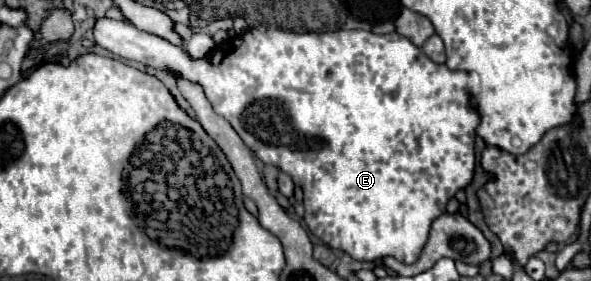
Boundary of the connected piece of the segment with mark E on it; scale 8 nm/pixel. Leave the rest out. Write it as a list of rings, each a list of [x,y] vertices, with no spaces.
[[[101,17],[101,19],[97,19],[95,21],[95,27],[93,27],[93,39],[95,39],[95,43],[99,45],[99,47],[103,47],[103,49],[107,49],[107,51],[111,51],[111,53],[115,53],[115,55],[121,55],[123,59],[133,59],[133,61],[141,61],[141,63],[145,63],[145,65],[151,65],[151,67],[155,67],[155,69],[163,69],[163,71],[167,71],[167,73],[171,73],[171,69],[173,71],[177,71],[181,77],[185,77],[185,79],[189,79],[189,81],[197,81],[199,85],[203,85],[203,89],[205,89],[205,95],[207,95],[207,99],[211,101],[211,105],[213,105],[213,109],[217,111],[217,113],[221,113],[231,125],[233,125],[233,129],[239,133],[239,137],[245,141],[245,145],[257,155],[257,159],[261,159],[265,165],[275,165],[277,169],[281,169],[283,173],[287,173],[291,179],[293,179],[293,183],[297,185],[297,187],[301,187],[303,189],[303,203],[305,203],[305,223],[307,223],[307,227],[309,227],[309,231],[315,235],[315,237],[319,237],[325,245],[329,245],[329,247],[333,247],[333,249],[339,249],[339,251],[345,251],[345,253],[349,253],[353,259],[357,259],[357,261],[381,261],[383,257],[395,257],[397,261],[401,261],[401,263],[407,263],[407,265],[411,265],[411,263],[415,263],[417,259],[419,259],[419,253],[423,251],[423,245],[427,243],[427,235],[429,235],[429,227],[431,227],[431,223],[439,217],[439,215],[443,215],[445,213],[445,207],[447,207],[447,203],[455,197],[455,193],[457,191],[461,191],[461,189],[465,189],[469,183],[471,183],[471,179],[473,179],[473,171],[475,171],[475,149],[473,149],[473,145],[475,145],[475,129],[477,129],[477,125],[479,125],[479,121],[481,121],[481,115],[479,115],[479,111],[477,111],[477,107],[473,107],[471,105],[471,99],[473,97],[477,97],[479,93],[481,93],[481,89],[479,89],[479,75],[473,71],[453,71],[453,69],[449,69],[447,65],[439,65],[439,63],[433,63],[419,47],[415,47],[407,37],[403,37],[403,35],[399,35],[399,33],[389,33],[389,35],[373,35],[373,33],[369,33],[369,31],[363,31],[363,29],[337,29],[337,31],[325,31],[325,33],[313,33],[313,31],[309,31],[309,33],[293,33],[293,31],[283,31],[283,29],[267,29],[267,31],[259,31],[259,29],[249,29],[249,31],[245,31],[243,35],[237,35],[237,37],[233,37],[233,39],[229,39],[229,41],[225,41],[221,47],[217,45],[217,49],[215,49],[215,53],[211,51],[207,57],[203,57],[203,59],[189,59],[187,57],[187,53],[185,53],[185,49],[183,47],[175,47],[175,45],[171,45],[169,41],[165,41],[165,39],[161,39],[161,37],[155,37],[155,35],[149,35],[149,33],[143,33],[143,31],[139,31],[135,25],[131,25],[131,23],[125,23],[125,21],[113,21],[113,19],[107,19],[107,17]]]

